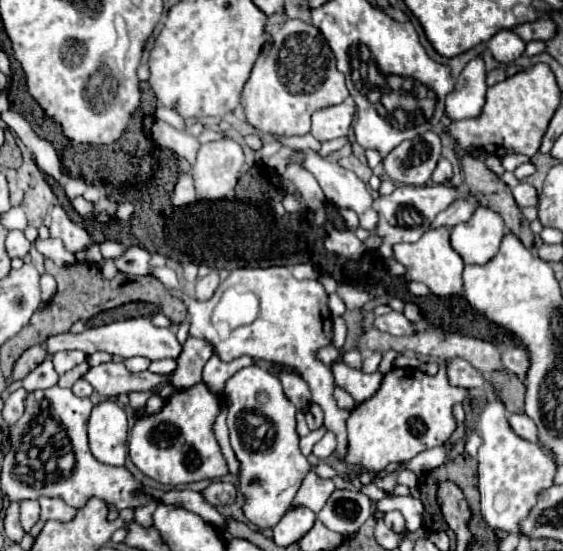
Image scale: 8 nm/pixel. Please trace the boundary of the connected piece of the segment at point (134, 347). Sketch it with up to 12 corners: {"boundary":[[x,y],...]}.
{"boundary":[[150,318],[58,334],[46,342],[60,350],[92,354],[104,350],[122,358],[178,358],[180,342],[172,328]]}

